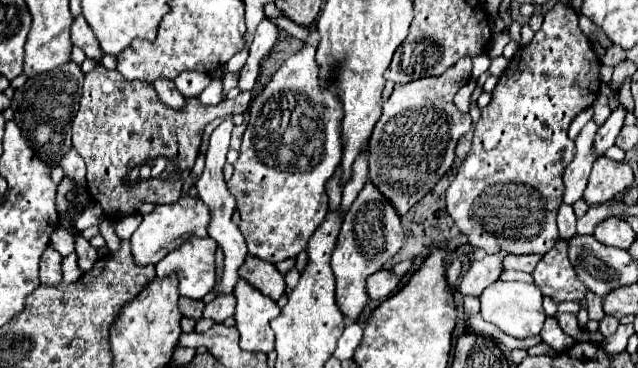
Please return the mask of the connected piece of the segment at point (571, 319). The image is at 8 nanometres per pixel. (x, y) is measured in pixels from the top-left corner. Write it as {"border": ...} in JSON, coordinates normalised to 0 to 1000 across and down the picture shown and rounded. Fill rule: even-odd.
{"border":[[[873,853],[873,870],[876,870],[876,886],[886,908],[892,908],[895,918],[901,918],[904,929],[914,929],[914,913],[911,913],[911,897],[908,897],[908,880],[904,880],[904,859],[901,853]]]}

